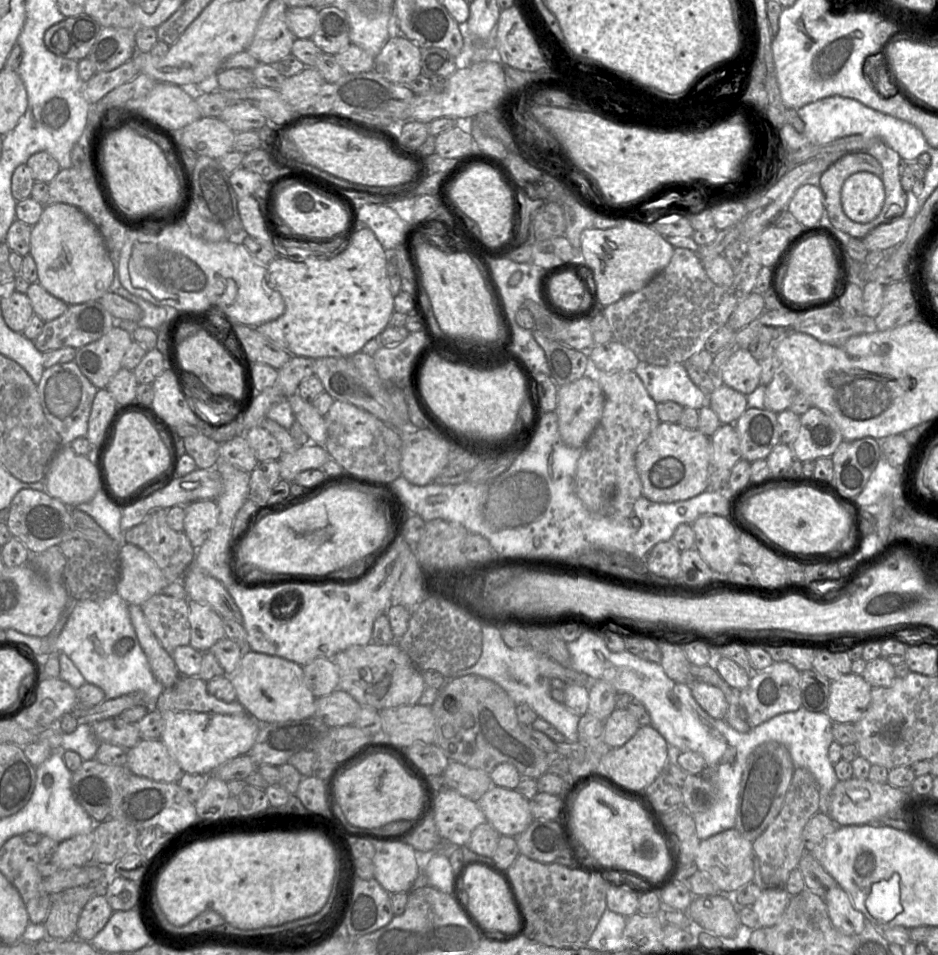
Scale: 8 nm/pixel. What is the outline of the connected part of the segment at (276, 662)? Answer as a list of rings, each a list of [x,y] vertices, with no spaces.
[[[244,650],[239,667],[230,680],[236,700],[259,724],[302,720],[315,714],[316,697],[306,684],[303,667],[292,661]]]

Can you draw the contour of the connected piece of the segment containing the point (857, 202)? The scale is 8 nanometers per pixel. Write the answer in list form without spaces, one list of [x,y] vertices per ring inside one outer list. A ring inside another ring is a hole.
[[[857,172],[849,176],[841,189],[841,206],[853,222],[866,224],[881,212],[885,200],[881,178],[871,172]]]

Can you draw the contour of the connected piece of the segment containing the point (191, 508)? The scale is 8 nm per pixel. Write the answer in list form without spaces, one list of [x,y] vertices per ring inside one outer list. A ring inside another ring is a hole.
[[[198,500],[184,507],[184,533],[198,549],[217,525],[219,508],[216,500]]]

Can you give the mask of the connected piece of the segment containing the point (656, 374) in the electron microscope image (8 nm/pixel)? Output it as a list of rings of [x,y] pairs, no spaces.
[[[639,361],[634,372],[657,404],[673,401],[697,410],[709,406],[709,393],[691,381],[684,364],[657,366]]]

